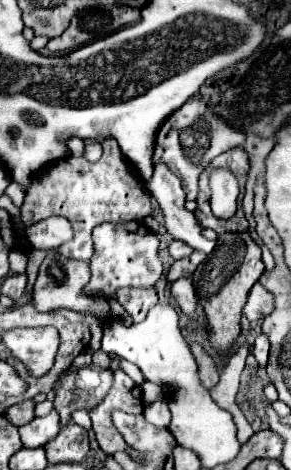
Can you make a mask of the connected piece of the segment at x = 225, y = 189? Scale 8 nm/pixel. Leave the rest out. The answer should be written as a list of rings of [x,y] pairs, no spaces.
[[[217,167],[209,175],[211,187],[210,207],[219,219],[231,219],[237,211],[239,181],[227,167]]]

